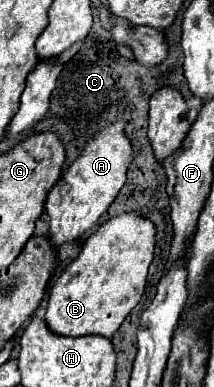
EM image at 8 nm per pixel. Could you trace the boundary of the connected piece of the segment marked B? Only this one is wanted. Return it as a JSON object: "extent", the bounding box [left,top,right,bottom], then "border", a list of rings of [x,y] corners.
{"extent":[44,213,154,339],"border":[[[136,213],[100,225],[84,243],[80,255],[50,287],[44,317],[48,329],[64,337],[102,335],[110,339],[144,295],[148,267],[154,257],[154,235],[154,223]]]}

